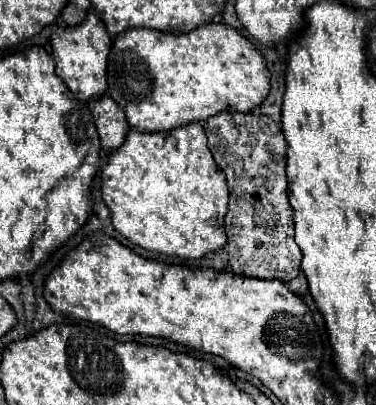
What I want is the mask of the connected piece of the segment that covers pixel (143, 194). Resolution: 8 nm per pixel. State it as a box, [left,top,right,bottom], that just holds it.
[100,122,228,258]

